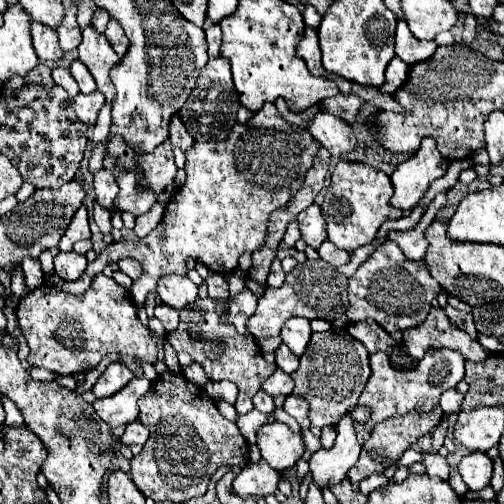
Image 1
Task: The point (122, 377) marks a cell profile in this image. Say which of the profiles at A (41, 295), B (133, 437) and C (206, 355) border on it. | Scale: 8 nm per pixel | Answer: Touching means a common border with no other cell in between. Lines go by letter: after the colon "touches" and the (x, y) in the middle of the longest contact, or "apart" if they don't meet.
A: touches (128, 368)
B: apart
C: apart

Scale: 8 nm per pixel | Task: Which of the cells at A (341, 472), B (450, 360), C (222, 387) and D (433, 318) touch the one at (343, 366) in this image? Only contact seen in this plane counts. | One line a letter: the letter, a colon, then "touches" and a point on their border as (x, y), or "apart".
A: touches (347, 412)
B: touches (368, 378)
C: apart
D: apart

